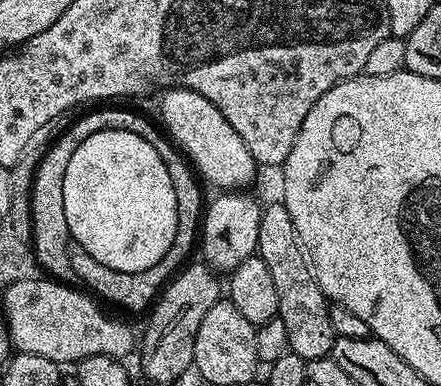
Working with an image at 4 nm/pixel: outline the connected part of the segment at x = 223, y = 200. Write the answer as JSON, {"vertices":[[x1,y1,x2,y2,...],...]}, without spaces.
{"vertices":[[222,191,214,202,205,206,200,222,201,260,215,271,233,271,244,259,255,256,258,251,260,219,263,206,258,205,250,191]]}

